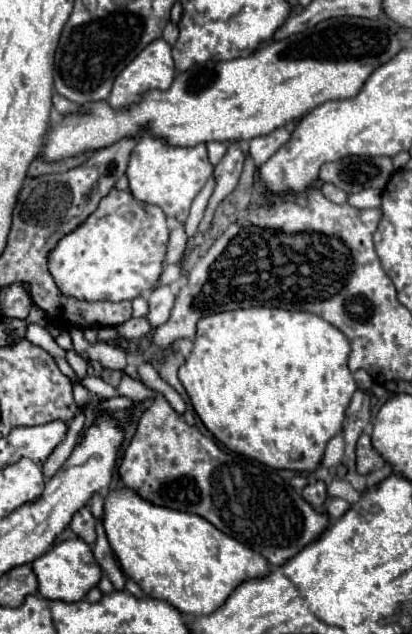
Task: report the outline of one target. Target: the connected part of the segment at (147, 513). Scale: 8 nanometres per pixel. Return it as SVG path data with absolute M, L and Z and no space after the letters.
M128 487L114 489L104 497L102 521L110 547L122 565L122 571L130 579L134 579L148 597L168 601L186 615L210 615L212 611L216 611L216 607L220 607L220 603L224 603L224 599L228 599L228 595L236 589L236 583L254 579L256 575L266 575L270 571L268 561L260 553L224 535L200 515L154 505Z

